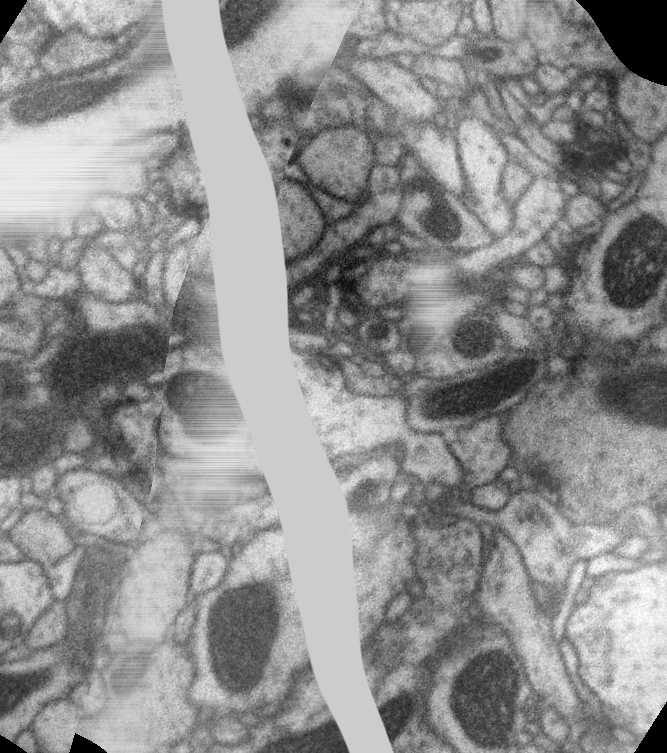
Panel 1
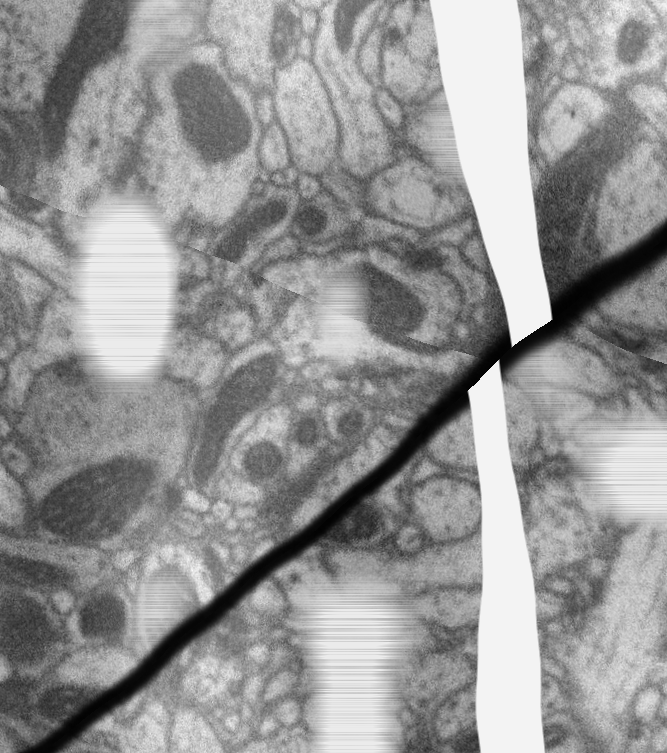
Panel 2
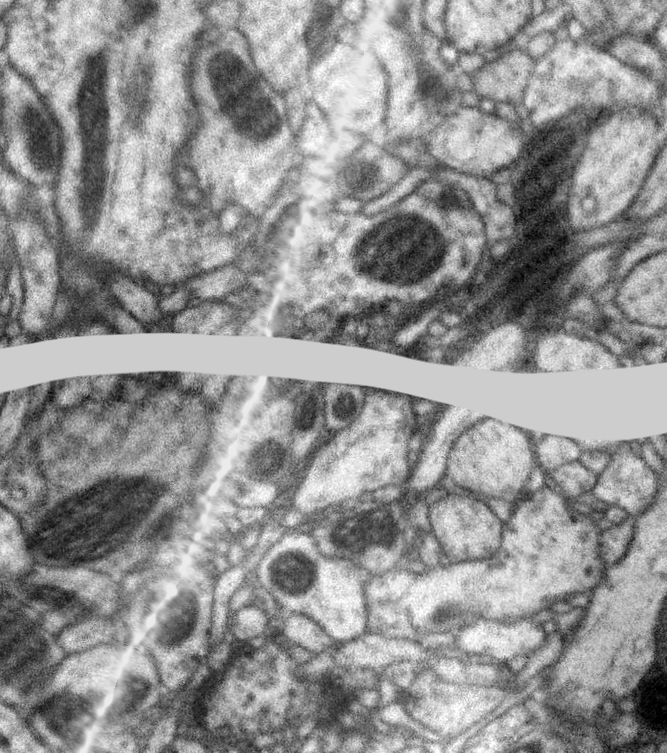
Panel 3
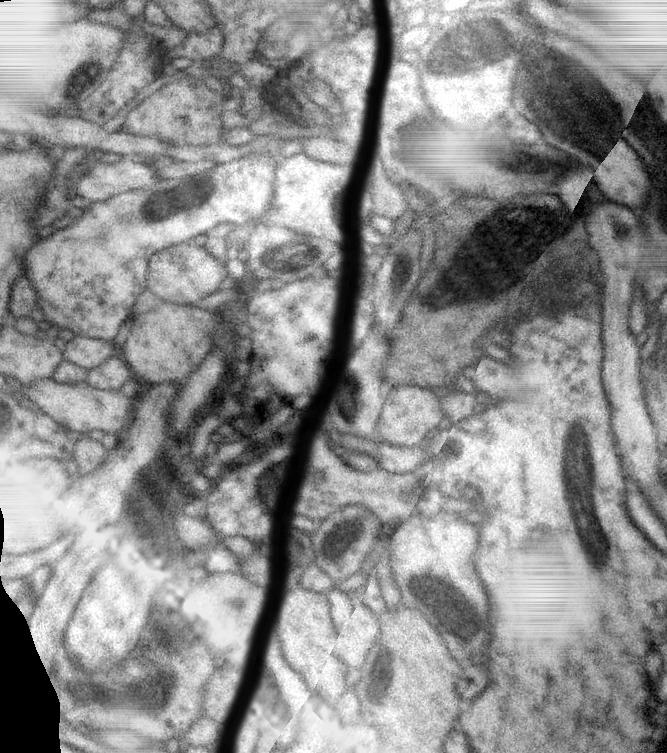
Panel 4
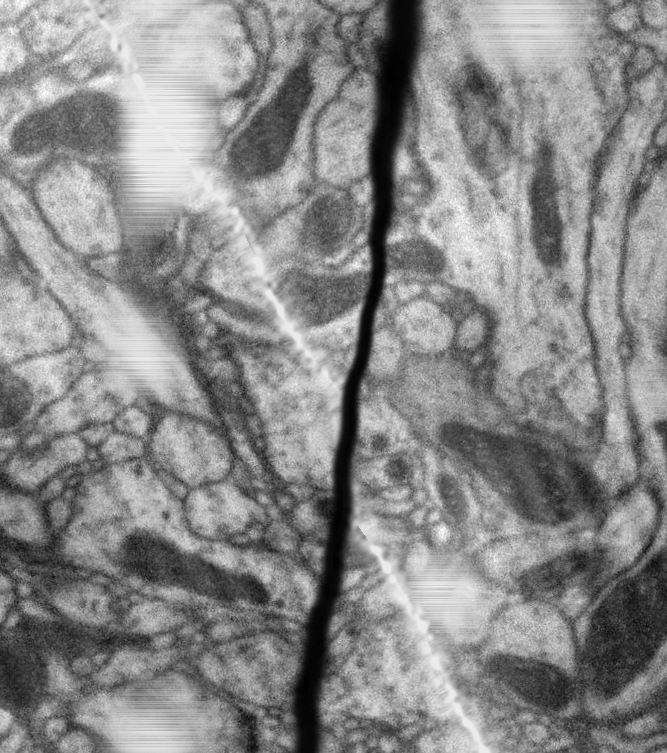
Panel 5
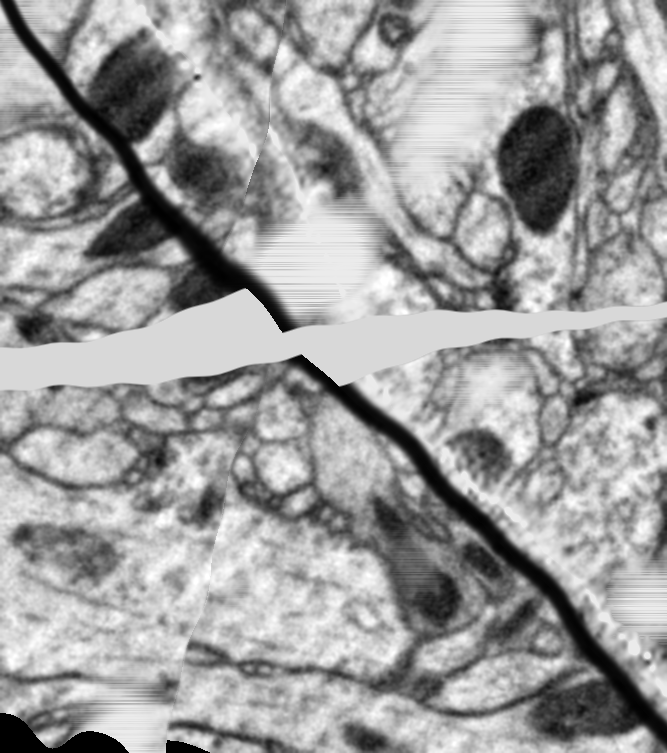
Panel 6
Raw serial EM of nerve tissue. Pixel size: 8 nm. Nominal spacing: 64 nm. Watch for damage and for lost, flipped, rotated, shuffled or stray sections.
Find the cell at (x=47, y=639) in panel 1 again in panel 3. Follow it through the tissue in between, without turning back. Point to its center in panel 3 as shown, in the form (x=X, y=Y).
(x=434, y=10)

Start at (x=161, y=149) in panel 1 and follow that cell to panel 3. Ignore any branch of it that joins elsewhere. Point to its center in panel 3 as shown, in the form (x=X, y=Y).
(x=614, y=542)

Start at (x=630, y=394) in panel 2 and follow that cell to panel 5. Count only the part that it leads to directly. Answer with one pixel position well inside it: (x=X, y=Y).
(x=27, y=471)

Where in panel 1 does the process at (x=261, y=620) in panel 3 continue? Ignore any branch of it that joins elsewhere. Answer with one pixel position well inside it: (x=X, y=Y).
(x=584, y=207)

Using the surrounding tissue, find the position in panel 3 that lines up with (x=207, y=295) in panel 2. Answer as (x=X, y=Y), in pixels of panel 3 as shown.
(x=212, y=278)

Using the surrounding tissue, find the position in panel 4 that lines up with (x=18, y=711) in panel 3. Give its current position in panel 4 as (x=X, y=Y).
(x=555, y=38)

